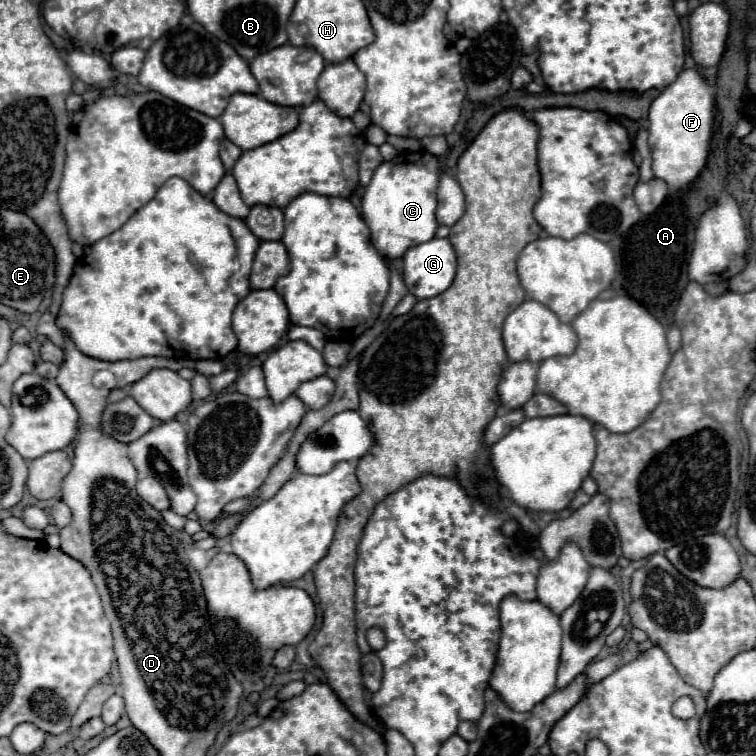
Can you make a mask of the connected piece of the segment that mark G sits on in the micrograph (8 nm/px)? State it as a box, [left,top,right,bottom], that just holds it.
[404,238,456,300]

